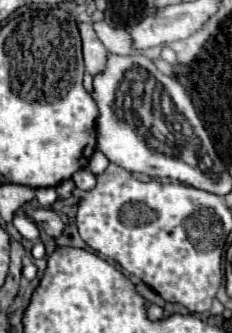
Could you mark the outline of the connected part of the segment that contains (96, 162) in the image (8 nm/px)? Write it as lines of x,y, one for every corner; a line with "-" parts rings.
94,151
92,159
90,159
90,163
88,163
88,169
90,169
94,175
98,175
98,173
102,173
102,171
106,169
106,165
108,165
108,159
106,159
102,153

